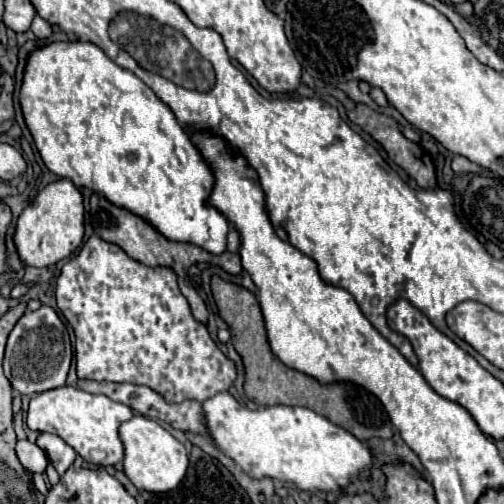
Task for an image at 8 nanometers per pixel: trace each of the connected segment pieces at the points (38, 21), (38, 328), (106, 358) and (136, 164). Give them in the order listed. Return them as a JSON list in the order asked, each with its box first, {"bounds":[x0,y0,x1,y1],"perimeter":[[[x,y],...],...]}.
[{"bounds":[31,16,51,38],"perimeter":[[[37,16],[31,24],[31,32],[37,36],[37,38],[49,38],[51,36],[51,24],[47,20],[43,20],[41,16]]]},{"bounds":[3,306,71,396],"perimeter":[[[41,306],[35,312],[25,312],[9,334],[3,370],[15,390],[33,396],[65,384],[71,364],[71,342],[65,324],[51,306]]]},{"bounds":[57,234,235,402],"perimeter":[[[97,234],[89,236],[81,252],[63,264],[57,278],[57,306],[75,330],[79,378],[145,384],[161,392],[169,402],[187,398],[205,402],[219,392],[227,392],[235,380],[235,364],[215,346],[207,328],[193,318],[189,302],[177,288],[173,268],[145,266],[129,258],[119,246],[101,240]]]},{"bounds":[19,42,229,254],"perimeter":[[[53,42],[53,44],[47,44],[45,48],[41,50],[33,50],[29,54],[29,62],[27,62],[27,68],[25,68],[25,78],[23,78],[23,86],[21,86],[21,94],[19,94],[19,102],[21,102],[21,110],[23,110],[23,118],[25,118],[25,124],[27,128],[31,130],[33,134],[33,140],[35,140],[35,146],[45,162],[45,166],[61,176],[61,178],[71,178],[75,186],[79,188],[89,188],[101,196],[105,196],[109,202],[117,204],[119,208],[125,208],[129,212],[133,212],[135,216],[143,218],[145,222],[149,222],[157,232],[161,232],[167,240],[175,240],[175,242],[189,242],[189,244],[195,244],[195,246],[201,246],[213,254],[223,254],[227,250],[227,234],[229,234],[229,220],[225,218],[223,212],[219,212],[215,206],[207,204],[209,200],[209,194],[213,190],[213,184],[215,184],[215,178],[213,178],[213,170],[211,166],[207,164],[207,160],[201,156],[199,148],[193,144],[189,132],[177,122],[175,114],[171,112],[171,108],[161,102],[157,98],[157,94],[145,84],[141,82],[133,72],[117,66],[101,48],[97,48],[95,44],[89,44],[89,42]]]}]

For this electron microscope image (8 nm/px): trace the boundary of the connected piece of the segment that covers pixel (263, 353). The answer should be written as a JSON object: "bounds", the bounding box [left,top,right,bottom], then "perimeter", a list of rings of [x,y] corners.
{"bounds":[211,276,393,440],"perimeter":[[[213,276],[211,280],[211,292],[215,298],[215,304],[219,308],[219,316],[227,322],[229,332],[231,332],[231,342],[239,356],[243,358],[245,366],[245,396],[253,400],[255,404],[261,406],[275,406],[275,404],[289,404],[289,406],[305,406],[325,418],[329,418],[333,424],[353,432],[359,440],[369,440],[369,438],[391,438],[393,436],[393,426],[383,410],[383,404],[365,388],[351,384],[351,382],[331,382],[331,384],[321,384],[313,376],[307,376],[303,372],[297,372],[289,366],[285,366],[277,356],[271,352],[269,342],[267,342],[267,332],[263,324],[263,314],[259,308],[257,298],[227,280],[221,280],[219,276]]]}

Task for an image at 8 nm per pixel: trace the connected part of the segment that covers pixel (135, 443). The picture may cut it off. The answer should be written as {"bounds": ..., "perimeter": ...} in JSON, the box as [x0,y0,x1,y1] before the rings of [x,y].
{"bounds":[119,414,189,492],"perimeter":[[[135,414],[131,420],[121,424],[119,434],[125,446],[125,460],[123,460],[125,474],[139,490],[169,492],[179,486],[179,482],[187,472],[189,456],[185,446],[175,436],[171,436],[171,432],[167,432],[159,422]]]}

